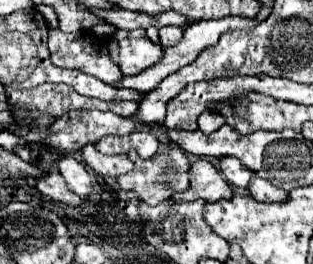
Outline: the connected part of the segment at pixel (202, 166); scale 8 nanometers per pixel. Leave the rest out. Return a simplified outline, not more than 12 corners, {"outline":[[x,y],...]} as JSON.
{"outline":[[204,159],[190,165],[190,187],[172,201],[232,197],[222,173]]}

